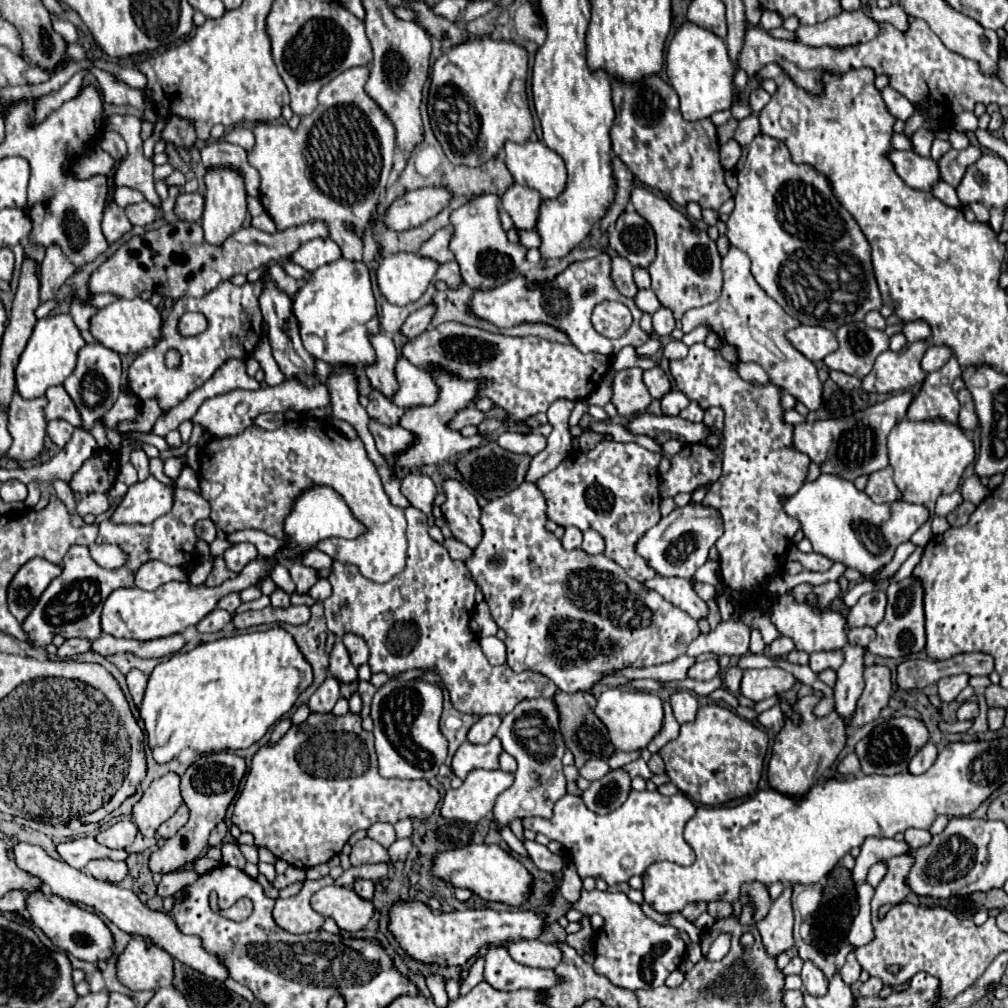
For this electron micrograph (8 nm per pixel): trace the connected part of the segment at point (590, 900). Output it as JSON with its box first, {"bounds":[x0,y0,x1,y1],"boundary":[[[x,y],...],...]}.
{"bounds":[574,890,686,990],"boundary":[[[584,890],[580,898],[574,902],[574,908],[586,916],[600,914],[604,918],[602,930],[596,932],[596,960],[594,970],[606,976],[612,984],[626,990],[648,990],[662,986],[670,972],[674,972],[684,960],[686,944],[680,938],[680,932],[674,926],[662,926],[640,910],[636,902],[632,902],[624,892],[600,892],[600,890]]]}

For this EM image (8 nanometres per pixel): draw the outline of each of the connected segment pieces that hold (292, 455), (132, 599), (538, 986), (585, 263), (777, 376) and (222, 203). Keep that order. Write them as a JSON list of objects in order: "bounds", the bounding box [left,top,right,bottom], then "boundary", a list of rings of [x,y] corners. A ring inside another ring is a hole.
[{"bounds":[200,418,406,582],"boundary":[[[316,418],[304,420],[290,420],[274,432],[262,430],[258,426],[248,426],[242,434],[232,438],[210,438],[204,448],[200,450],[200,488],[202,496],[210,502],[210,520],[224,532],[232,534],[238,530],[262,530],[270,536],[284,540],[284,516],[288,516],[288,508],[292,508],[292,500],[304,492],[304,488],[312,488],[312,484],[330,486],[334,492],[342,496],[348,504],[352,516],[364,524],[366,532],[360,534],[356,540],[342,540],[342,538],[328,538],[316,544],[318,550],[326,552],[332,560],[340,560],[344,564],[352,564],[360,570],[360,574],[372,582],[388,582],[392,576],[404,570],[406,566],[406,520],[404,510],[392,506],[382,482],[378,478],[376,466],[368,460],[364,444],[360,438],[348,440],[342,432],[338,432],[332,424]],[[214,486],[220,486],[220,494],[212,494]]]},{"bounds":[102,558,270,640],"boundary":[[[260,558],[252,560],[236,578],[226,580],[222,586],[190,586],[190,582],[168,582],[160,586],[156,592],[144,592],[140,588],[120,588],[114,590],[102,610],[102,632],[114,638],[134,638],[134,640],[154,640],[182,632],[188,626],[198,624],[208,612],[212,612],[220,598],[230,592],[240,592],[248,586],[256,586],[260,578],[268,576],[270,568],[266,568]]]},{"bounds":[484,946,560,990],"boundary":[[[490,946],[486,954],[486,968],[484,968],[484,980],[492,984],[498,990],[548,990],[560,984],[560,976],[556,976],[554,970],[540,970],[522,966],[512,960],[506,948]]]},{"bounds":[470,252,650,356],"boundary":[[[600,252],[596,258],[590,260],[582,260],[582,262],[574,262],[570,264],[564,272],[560,272],[558,276],[554,276],[552,280],[544,280],[544,282],[534,282],[532,286],[528,284],[526,276],[516,276],[510,282],[492,288],[492,290],[482,290],[482,292],[474,292],[470,310],[478,316],[488,320],[490,324],[498,326],[498,328],[512,328],[512,326],[520,326],[520,324],[552,324],[554,328],[560,328],[570,342],[584,354],[588,352],[602,352],[608,356],[618,354],[620,348],[624,346],[642,346],[650,336],[640,328],[640,318],[642,312],[640,308],[636,308],[634,300],[622,296],[618,292],[618,288],[614,286],[612,280],[612,266],[608,264],[610,256],[606,252]],[[602,300],[618,300],[622,304],[626,304],[634,316],[634,324],[632,328],[618,340],[610,340],[600,336],[592,322],[592,310],[596,308],[596,304],[600,304]]]},{"bounds":[682,248,822,412],"boundary":[[[730,248],[730,252],[722,258],[722,272],[722,296],[712,304],[688,310],[682,318],[682,330],[692,332],[698,326],[708,326],[710,332],[718,334],[718,338],[724,344],[730,344],[736,350],[738,362],[760,364],[770,376],[772,384],[792,394],[798,402],[802,402],[806,408],[814,412],[822,400],[822,382],[816,374],[816,366],[804,354],[800,354],[786,338],[788,328],[796,328],[796,324],[800,322],[788,316],[780,308],[780,304],[776,304],[776,300],[772,300],[756,284],[750,272],[750,260],[738,248]]]},{"bounds":[202,168,246,244],"boundary":[[[210,168],[204,176],[206,194],[204,194],[204,216],[202,216],[202,228],[204,236],[210,244],[222,244],[230,234],[238,232],[242,228],[242,222],[246,218],[246,186],[244,176],[236,168]]]}]

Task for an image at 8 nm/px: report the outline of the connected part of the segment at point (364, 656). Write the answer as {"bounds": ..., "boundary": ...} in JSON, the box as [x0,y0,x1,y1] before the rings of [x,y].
{"bounds":[342,632,368,668],"boundary":[[[348,632],[348,634],[342,636],[342,642],[344,642],[344,646],[346,646],[346,650],[348,650],[350,658],[352,658],[352,664],[356,668],[368,662],[368,646],[364,644],[364,640],[360,636]]]}

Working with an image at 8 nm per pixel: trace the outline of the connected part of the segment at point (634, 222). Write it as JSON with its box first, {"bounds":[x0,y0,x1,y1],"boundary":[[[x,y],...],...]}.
{"bounds":[610,212,656,268],"boundary":[[[624,212],[610,234],[610,248],[632,262],[632,266],[648,268],[656,256],[654,232],[638,212]]]}

